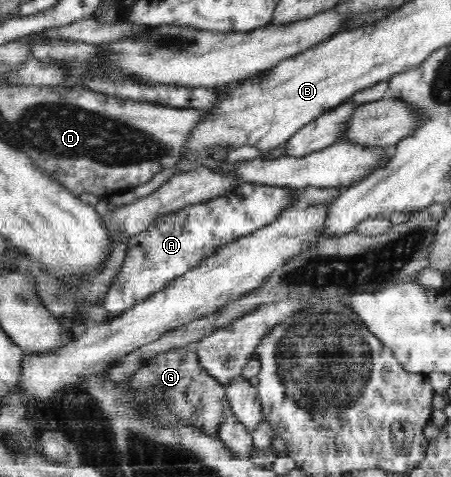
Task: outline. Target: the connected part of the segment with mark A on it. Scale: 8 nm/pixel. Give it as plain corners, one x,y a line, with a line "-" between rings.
241,182
233,192
224,196
160,214
145,231
128,239
123,265
109,284
107,293
102,297
102,308
107,313
118,315
142,299
166,288
173,279
199,265
199,262
206,257
211,257
211,254
222,245
269,225
287,209
287,205
291,205
290,193
291,190
279,186

